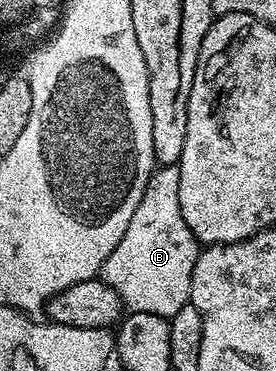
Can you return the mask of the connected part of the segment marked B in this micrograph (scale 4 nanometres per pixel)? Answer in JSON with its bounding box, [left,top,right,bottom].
[100,164,199,318]

